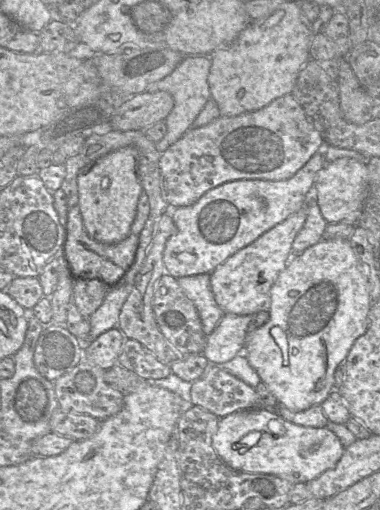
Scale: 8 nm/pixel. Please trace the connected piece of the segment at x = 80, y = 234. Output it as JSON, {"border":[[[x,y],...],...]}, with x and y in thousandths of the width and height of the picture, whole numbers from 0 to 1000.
{"border":[[[387,380],[366,386],[361,420],[347,437],[339,461],[313,476],[276,478],[239,467],[226,455],[208,406],[187,406],[179,412],[174,437],[174,471],[168,478],[168,502],[182,518],[187,535],[203,545],[258,545],[287,563],[300,563],[326,543],[355,510],[366,461],[389,429],[395,398]]]}

